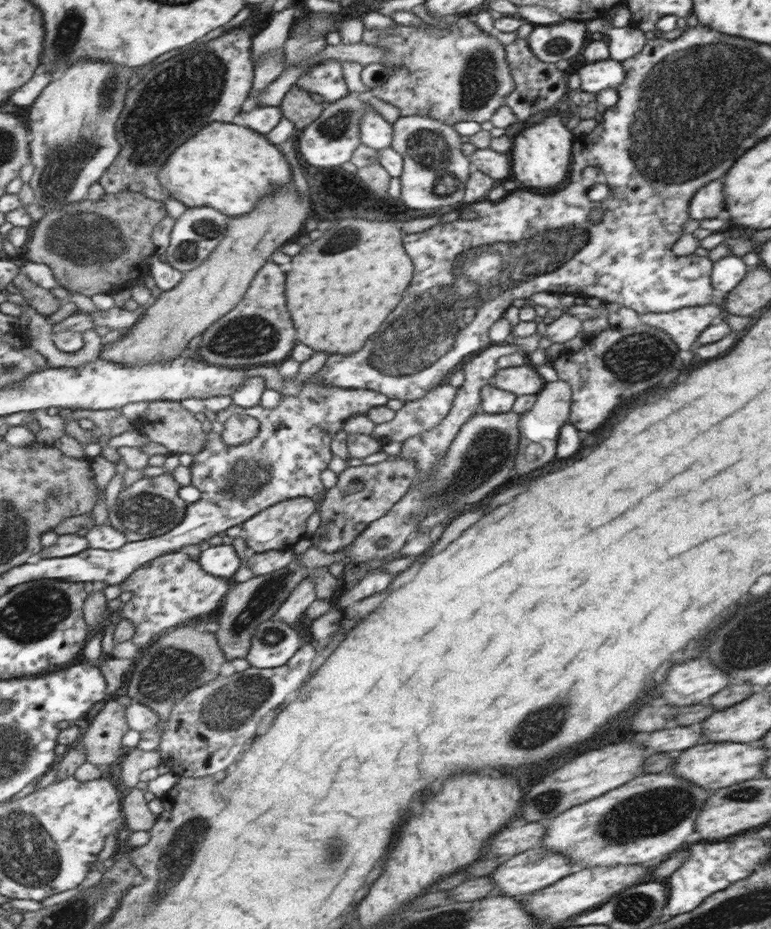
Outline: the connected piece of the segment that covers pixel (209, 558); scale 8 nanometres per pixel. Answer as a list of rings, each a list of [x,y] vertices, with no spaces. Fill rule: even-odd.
[[[216,545],[205,549],[199,555],[201,566],[219,578],[231,578],[242,567],[241,558],[232,545]]]

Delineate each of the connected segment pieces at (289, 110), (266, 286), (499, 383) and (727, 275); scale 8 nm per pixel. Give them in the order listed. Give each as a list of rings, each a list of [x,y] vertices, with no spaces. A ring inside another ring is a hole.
[[[295,84],[285,95],[279,107],[284,117],[294,123],[296,132],[300,132],[322,116],[327,104],[313,100],[313,96],[310,96],[307,90]]]
[[[267,262],[265,268],[256,274],[244,300],[204,332],[197,358],[211,365],[232,368],[289,359],[297,344],[297,330],[287,310],[285,280],[285,270],[275,262]]]
[[[528,361],[525,365],[497,370],[496,378],[491,385],[515,396],[523,396],[539,393],[544,383],[539,372]]]
[[[728,255],[712,263],[712,287],[719,297],[733,290],[740,280],[743,280],[749,267],[740,257]]]

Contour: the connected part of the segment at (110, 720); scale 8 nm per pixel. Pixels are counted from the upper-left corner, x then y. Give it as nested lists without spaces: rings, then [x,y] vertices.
[[[113,700],[98,712],[81,743],[88,752],[87,762],[102,768],[104,772],[111,764],[119,763],[121,756],[125,756],[123,736],[131,728],[127,724],[126,706]]]

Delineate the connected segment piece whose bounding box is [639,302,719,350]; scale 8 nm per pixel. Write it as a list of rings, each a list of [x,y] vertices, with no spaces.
[[[714,302],[671,312],[639,314],[639,320],[643,324],[664,331],[681,350],[689,350],[689,346],[699,340],[701,332],[708,328],[717,316],[719,308]]]

